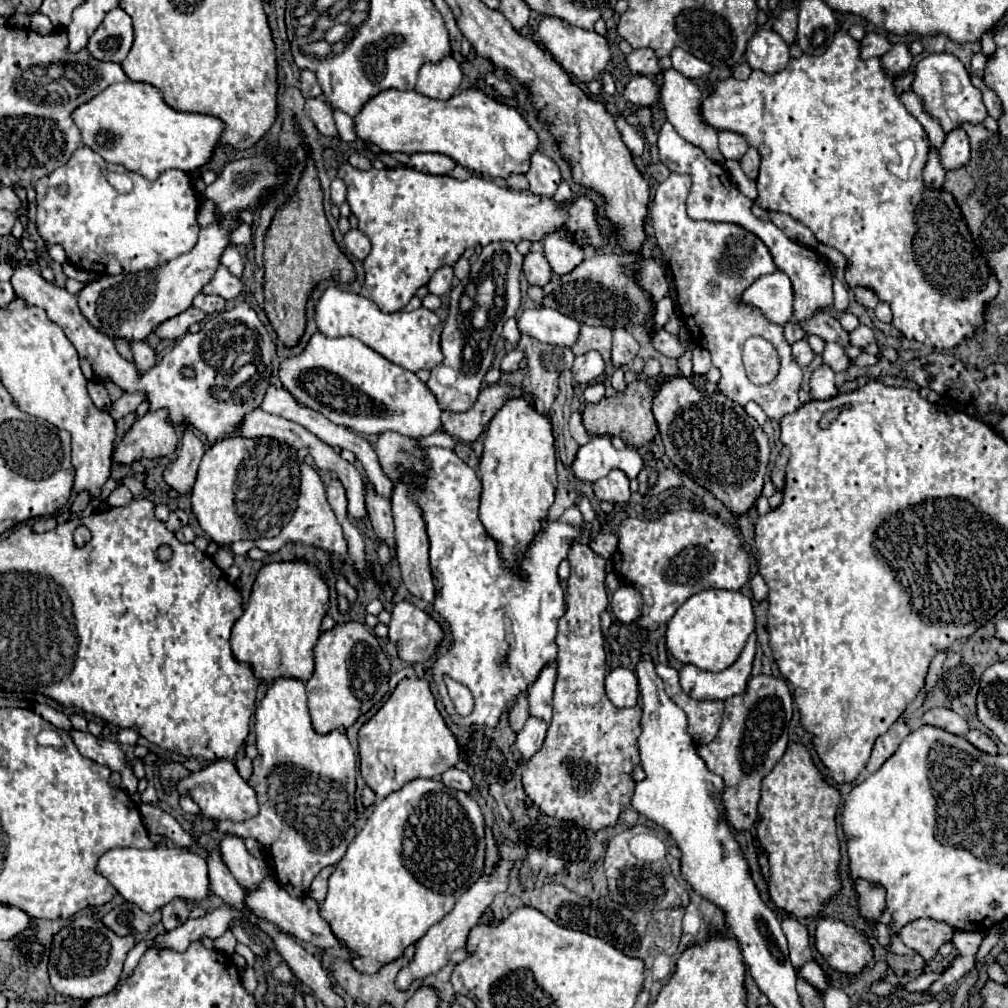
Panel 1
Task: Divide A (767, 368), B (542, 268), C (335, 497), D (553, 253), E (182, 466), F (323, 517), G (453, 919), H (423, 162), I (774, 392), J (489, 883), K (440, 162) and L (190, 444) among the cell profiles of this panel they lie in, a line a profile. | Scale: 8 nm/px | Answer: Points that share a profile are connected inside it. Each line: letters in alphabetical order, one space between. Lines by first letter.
A
B
C
D
E L
F
G J
H K
I

